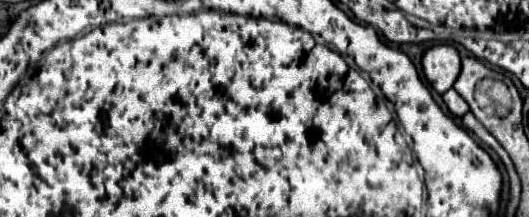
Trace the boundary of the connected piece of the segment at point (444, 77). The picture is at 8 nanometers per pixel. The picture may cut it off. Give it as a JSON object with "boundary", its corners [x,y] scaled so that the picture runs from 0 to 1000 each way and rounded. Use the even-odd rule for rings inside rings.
{"boundary":[[[822,207],[800,253],[800,336],[830,438],[856,401],[860,364],[868,355],[868,309],[871,263],[853,207]]]}

